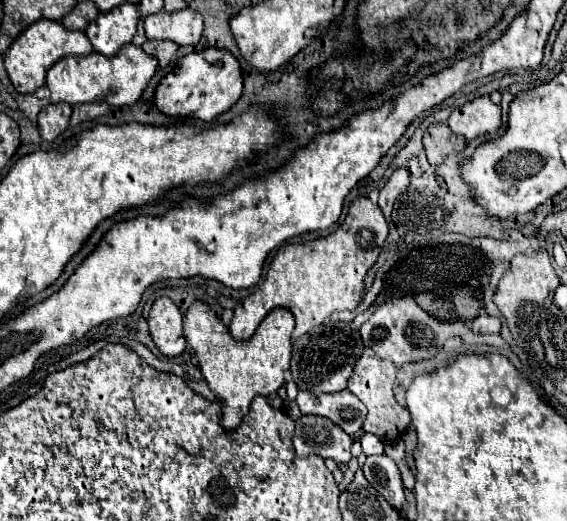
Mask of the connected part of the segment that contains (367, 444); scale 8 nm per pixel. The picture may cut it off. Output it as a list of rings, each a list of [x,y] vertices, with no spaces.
[[[364,434],[360,438],[360,444],[362,444],[362,452],[366,456],[372,456],[372,454],[382,454],[384,450],[384,444],[380,442],[380,438],[376,438],[374,434]]]

